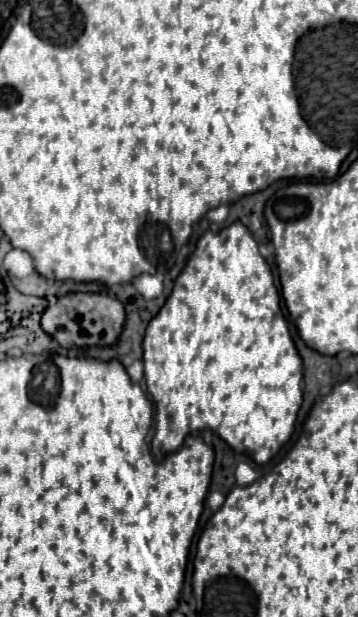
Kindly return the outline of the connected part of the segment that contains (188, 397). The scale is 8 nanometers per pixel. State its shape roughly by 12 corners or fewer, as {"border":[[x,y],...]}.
{"border":[[205,231],[143,339],[151,451],[267,463],[303,365],[269,265]]}

